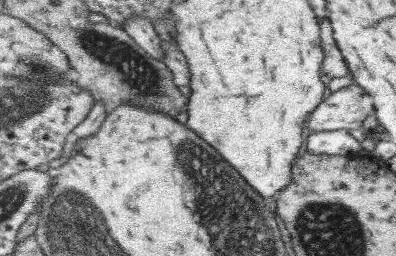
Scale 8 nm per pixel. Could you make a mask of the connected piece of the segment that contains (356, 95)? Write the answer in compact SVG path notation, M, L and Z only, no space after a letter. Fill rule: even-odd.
M356 84L343 87L322 102L305 121L310 134L361 128L363 120L373 112L373 98Z

